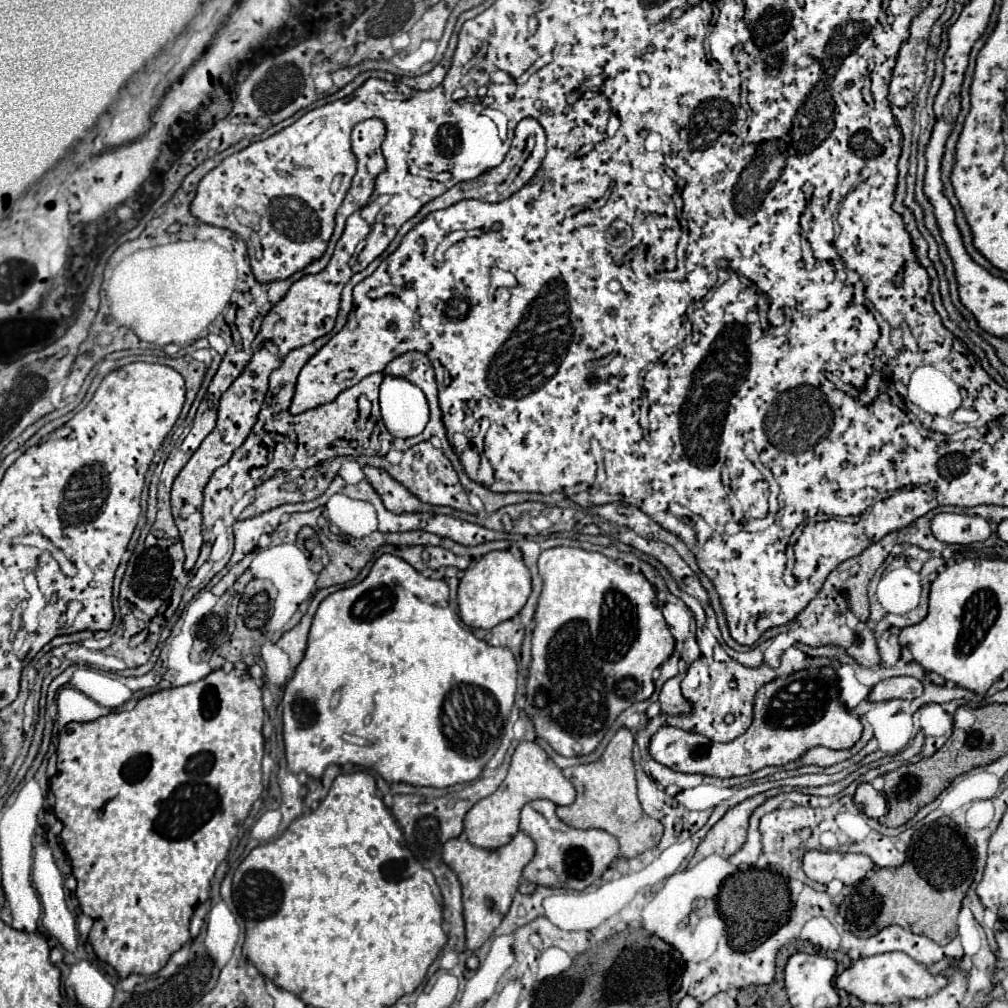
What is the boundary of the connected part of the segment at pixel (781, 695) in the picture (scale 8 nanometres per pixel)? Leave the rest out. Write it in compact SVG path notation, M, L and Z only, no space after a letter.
M830 667L824 669L806 669L794 675L780 675L778 679L766 683L756 693L754 703L754 721L746 733L736 737L730 743L714 743L698 733L688 733L678 727L662 727L650 741L650 755L680 773L702 773L712 777L736 777L750 775L768 765L786 765L798 761L812 747L828 747L828 749L850 749L862 735L862 723L856 715L852 715L838 699L838 679Z

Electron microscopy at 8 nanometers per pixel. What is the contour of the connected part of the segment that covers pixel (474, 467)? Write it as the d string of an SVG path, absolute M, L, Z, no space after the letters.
M464 451L460 453L460 461L464 465L464 471L468 473L468 477L472 477L476 481L476 471L478 471L478 451Z

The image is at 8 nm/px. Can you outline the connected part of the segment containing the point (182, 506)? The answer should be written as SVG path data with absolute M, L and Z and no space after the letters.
M218 407L218 421L214 431L202 441L202 445L196 449L196 453L190 457L190 461L184 465L184 469L180 471L180 475L172 485L172 513L186 551L186 561L184 561L186 571L194 567L202 547L202 515L200 515L202 491L210 475L232 457L232 453L244 443L248 433L250 433L250 407Z

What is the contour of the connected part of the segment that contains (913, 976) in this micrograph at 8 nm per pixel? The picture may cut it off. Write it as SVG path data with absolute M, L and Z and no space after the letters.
M882 953L874 957L864 957L852 963L848 969L844 969L836 977L836 987L848 991L850 995L858 997L862 1003L876 1003L876 1005L888 1005L888 1003L900 1003L900 999L924 999L934 995L946 985L946 977L934 975L926 965L920 965L912 961L906 953Z

